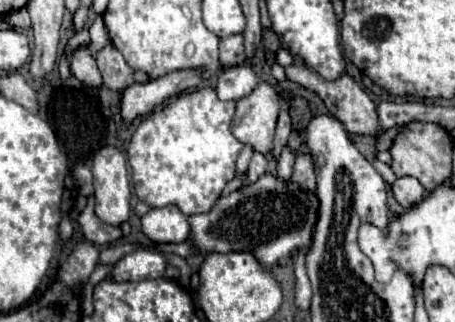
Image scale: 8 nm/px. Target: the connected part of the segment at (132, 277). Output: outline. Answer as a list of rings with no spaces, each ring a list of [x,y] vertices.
[[[133,251],[125,255],[115,269],[109,273],[115,281],[143,281],[163,277],[167,267],[167,259],[161,253],[153,251]]]

